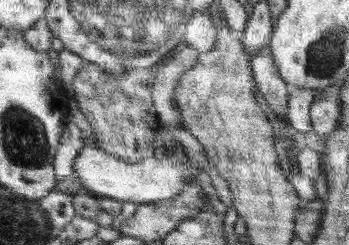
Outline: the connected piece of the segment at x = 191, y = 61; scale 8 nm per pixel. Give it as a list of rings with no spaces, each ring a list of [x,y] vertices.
[[[185,48],[183,52],[171,56],[169,62],[157,68],[157,82],[153,86],[153,102],[161,126],[183,126],[183,118],[179,114],[179,106],[175,100],[175,90],[181,78],[193,70],[199,62],[199,52],[195,48]]]

